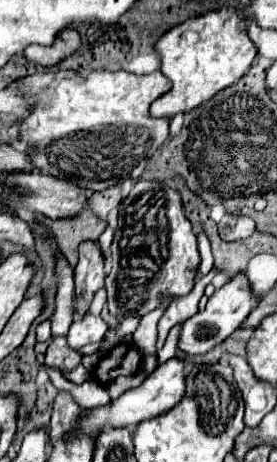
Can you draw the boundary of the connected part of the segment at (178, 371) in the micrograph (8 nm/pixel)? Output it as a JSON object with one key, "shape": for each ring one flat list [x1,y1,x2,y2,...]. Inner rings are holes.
{"shape":[[182,355,172,357,170,361,158,365,148,377,146,381,136,387,126,391,124,395,120,395,116,401,110,403,110,407,98,407,88,411,82,421,80,427,88,433,90,429,116,429,116,427,126,427,131,434,133,434,140,421,146,421,150,417,156,417,160,413,166,413,168,409,172,409,174,405,178,405,186,393,186,373,184,373,184,359]]}

